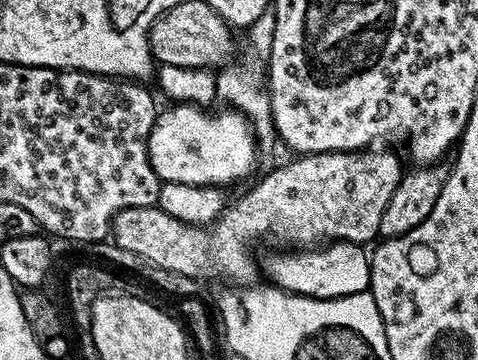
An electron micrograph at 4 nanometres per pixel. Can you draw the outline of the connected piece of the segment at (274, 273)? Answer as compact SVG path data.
M333 241L323 247L304 247L299 251L272 253L262 269L268 272L273 286L285 289L287 293L297 293L303 297L345 297L362 293L370 283L370 257L364 245L352 241Z

